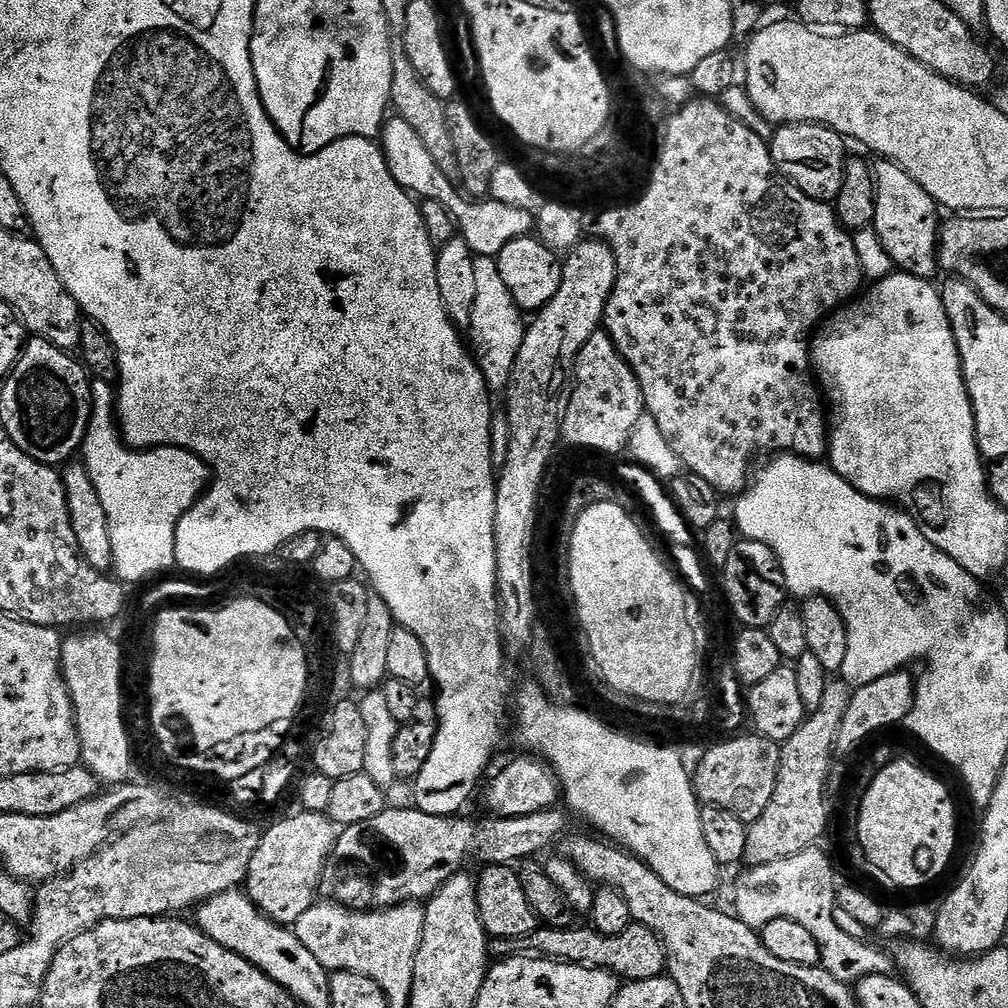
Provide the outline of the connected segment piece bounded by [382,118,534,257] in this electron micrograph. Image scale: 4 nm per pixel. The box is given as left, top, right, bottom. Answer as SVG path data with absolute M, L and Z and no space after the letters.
M399 118L389 119L382 129L382 147L390 174L394 174L396 181L409 194L421 201L442 202L442 206L450 210L456 222L459 239L464 240L466 246L470 246L473 256L495 257L506 246L510 246L510 242L533 235L534 216L529 209L506 206L506 202L491 198L480 198L475 202L465 198L454 181L442 174L438 162L434 162L434 157L426 151L422 138L418 138L418 130L414 130L410 122Z

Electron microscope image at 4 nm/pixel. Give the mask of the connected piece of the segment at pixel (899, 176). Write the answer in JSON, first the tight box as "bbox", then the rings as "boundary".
{"bbox":[871,159,942,282],"boundary":[[[877,159],[874,164],[876,181],[876,213],[871,227],[876,229],[882,247],[890,254],[893,265],[901,272],[909,272],[929,282],[941,271],[938,249],[942,227],[941,209],[934,198],[891,160]]]}

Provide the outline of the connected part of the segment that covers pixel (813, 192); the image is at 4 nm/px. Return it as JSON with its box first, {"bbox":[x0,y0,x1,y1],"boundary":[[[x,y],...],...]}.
{"bbox":[770,124,850,202],"boundary":[[[782,124],[773,131],[770,141],[776,169],[798,190],[825,202],[835,202],[844,185],[844,166],[850,157],[844,144],[845,137],[824,124]]]}

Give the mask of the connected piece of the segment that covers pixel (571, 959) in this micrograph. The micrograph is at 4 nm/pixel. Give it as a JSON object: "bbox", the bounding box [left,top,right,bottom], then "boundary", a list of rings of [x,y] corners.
{"bbox":[490,923,666,982],"boundary":[[[633,923],[622,934],[607,936],[591,926],[570,928],[537,927],[535,932],[519,940],[493,939],[490,952],[493,957],[507,958],[517,954],[535,954],[545,960],[558,960],[566,964],[583,964],[585,968],[603,968],[624,982],[649,980],[663,976],[666,972],[664,945],[659,936],[654,935],[646,926]]]}

